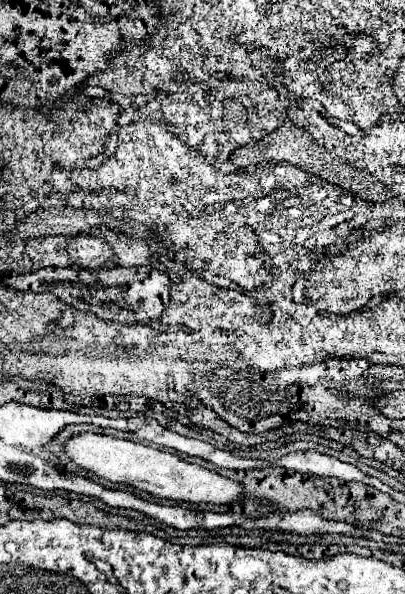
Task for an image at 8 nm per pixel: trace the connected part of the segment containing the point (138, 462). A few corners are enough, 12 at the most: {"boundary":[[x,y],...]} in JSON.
{"boundary":[[102,434],[64,452],[98,478],[184,502],[238,502],[242,486],[176,454]]}

